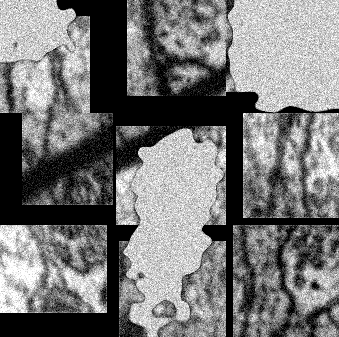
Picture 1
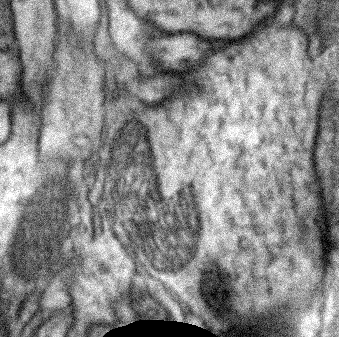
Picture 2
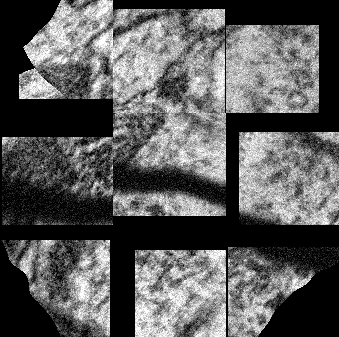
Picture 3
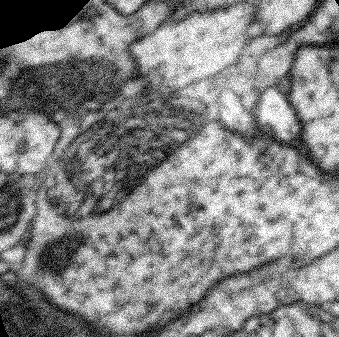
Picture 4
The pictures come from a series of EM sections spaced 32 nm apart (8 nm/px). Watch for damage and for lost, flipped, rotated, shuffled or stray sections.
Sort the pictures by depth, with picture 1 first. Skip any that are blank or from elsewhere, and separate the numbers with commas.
1, 3, 2, 4

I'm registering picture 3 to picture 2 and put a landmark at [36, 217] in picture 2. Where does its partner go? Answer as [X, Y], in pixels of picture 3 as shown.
[53, 149]

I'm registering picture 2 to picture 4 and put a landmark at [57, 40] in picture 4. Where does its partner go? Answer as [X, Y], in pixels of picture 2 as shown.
[0, 208]

